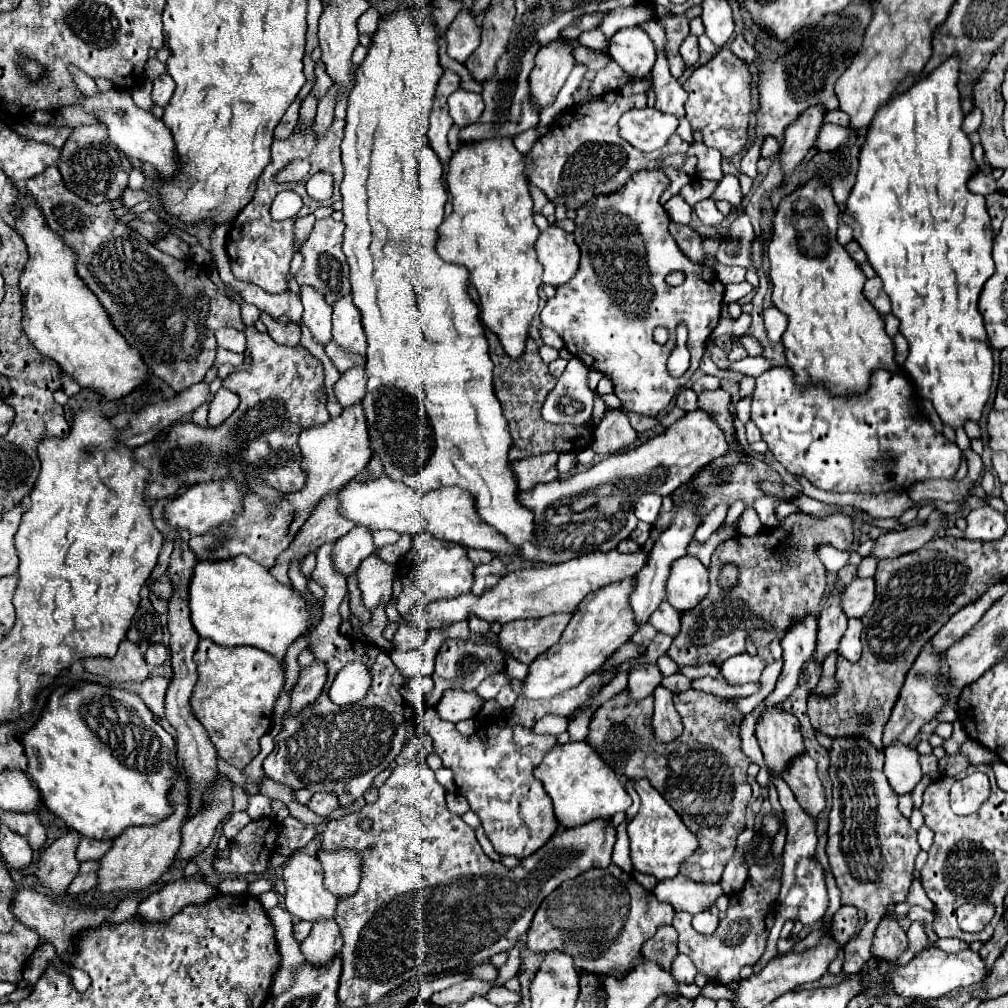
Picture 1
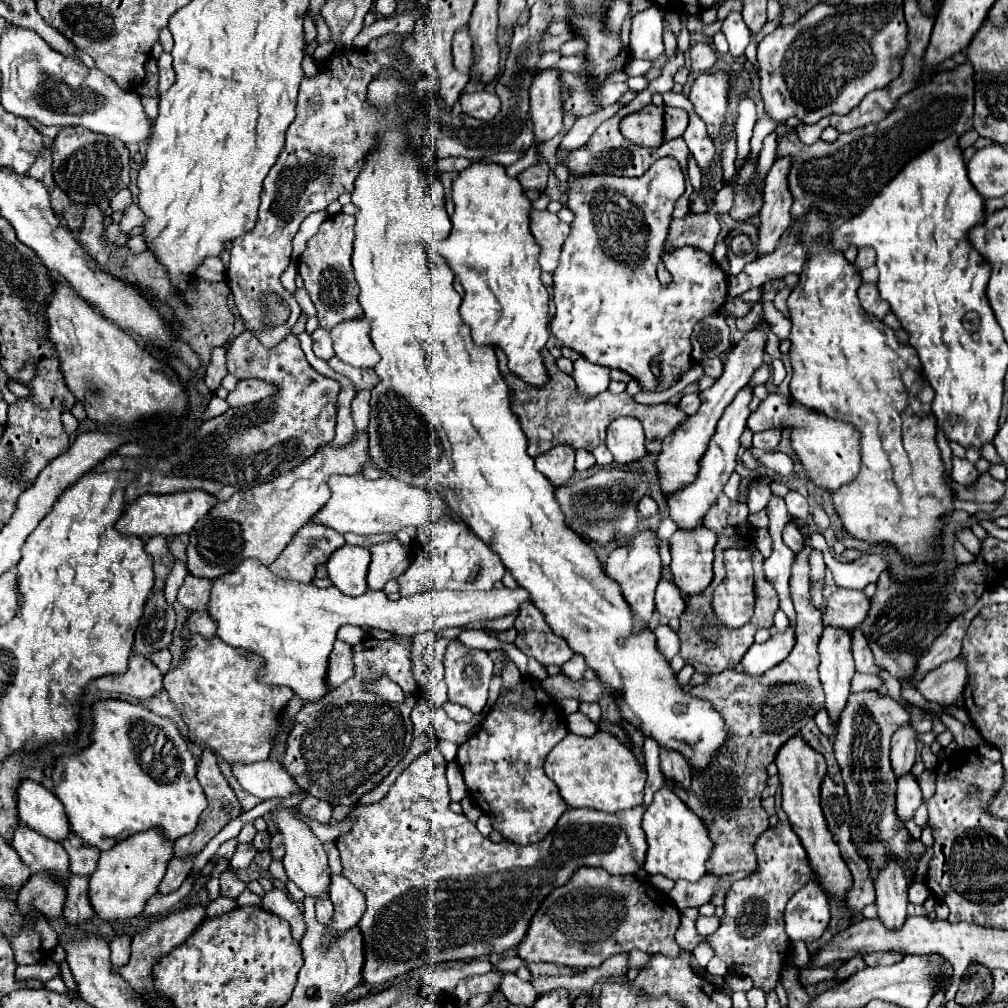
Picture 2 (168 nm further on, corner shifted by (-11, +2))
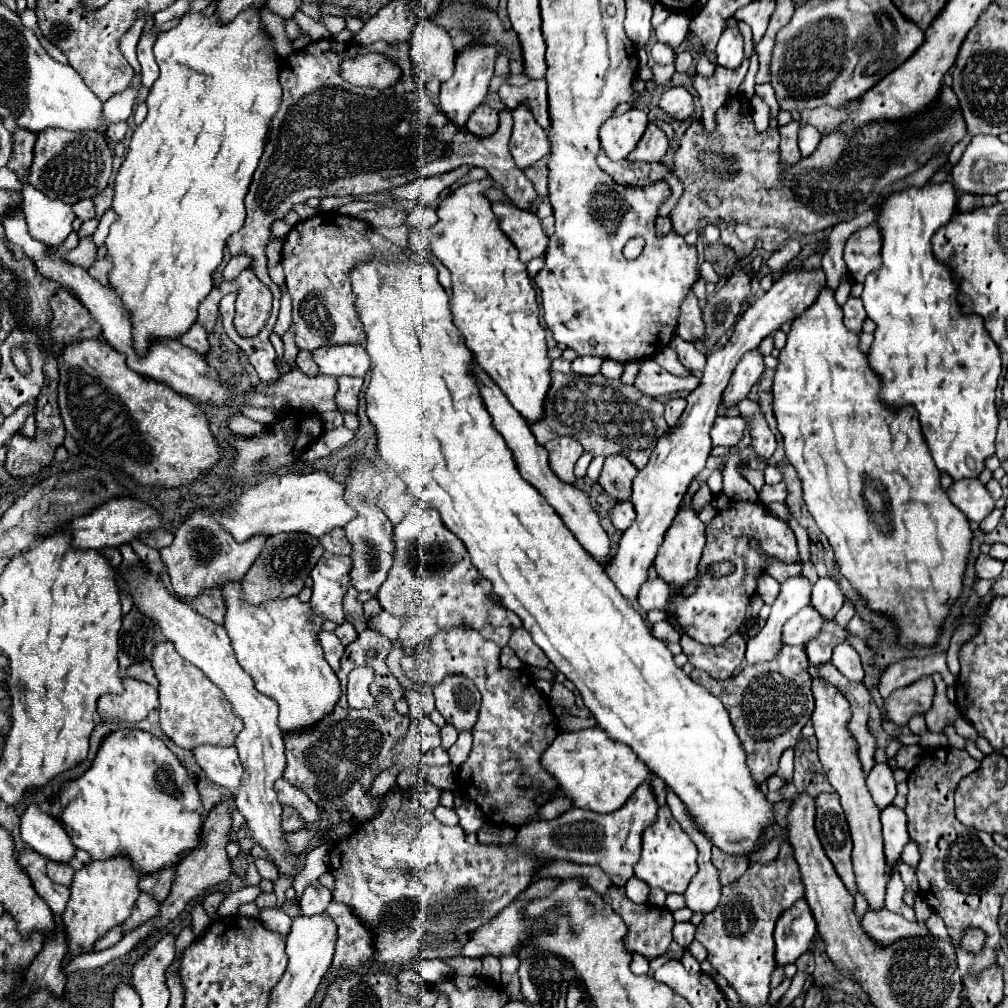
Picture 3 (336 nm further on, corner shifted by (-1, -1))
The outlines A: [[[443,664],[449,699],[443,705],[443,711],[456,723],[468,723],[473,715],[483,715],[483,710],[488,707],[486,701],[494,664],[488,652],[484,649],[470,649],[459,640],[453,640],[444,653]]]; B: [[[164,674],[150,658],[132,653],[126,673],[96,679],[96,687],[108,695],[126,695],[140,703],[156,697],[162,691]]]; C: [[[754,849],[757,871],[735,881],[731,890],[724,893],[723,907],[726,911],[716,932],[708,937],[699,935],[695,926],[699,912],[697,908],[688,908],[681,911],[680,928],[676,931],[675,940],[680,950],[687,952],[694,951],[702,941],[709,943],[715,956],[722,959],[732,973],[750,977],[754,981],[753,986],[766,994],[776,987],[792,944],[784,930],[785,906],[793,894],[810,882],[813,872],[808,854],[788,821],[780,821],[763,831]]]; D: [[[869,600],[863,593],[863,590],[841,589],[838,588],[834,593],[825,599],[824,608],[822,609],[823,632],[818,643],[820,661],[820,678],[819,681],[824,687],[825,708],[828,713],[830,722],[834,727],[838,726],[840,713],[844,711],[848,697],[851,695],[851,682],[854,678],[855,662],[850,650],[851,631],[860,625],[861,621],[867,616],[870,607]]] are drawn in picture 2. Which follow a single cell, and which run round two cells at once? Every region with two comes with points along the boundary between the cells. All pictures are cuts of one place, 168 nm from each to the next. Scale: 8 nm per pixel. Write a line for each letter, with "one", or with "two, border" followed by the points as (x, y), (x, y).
A: two, border (449, 700), (464, 706), (473, 714)
B: one
C: one
D: two, border (823, 628), (825, 626), (834, 626), (847, 629), (850, 632)

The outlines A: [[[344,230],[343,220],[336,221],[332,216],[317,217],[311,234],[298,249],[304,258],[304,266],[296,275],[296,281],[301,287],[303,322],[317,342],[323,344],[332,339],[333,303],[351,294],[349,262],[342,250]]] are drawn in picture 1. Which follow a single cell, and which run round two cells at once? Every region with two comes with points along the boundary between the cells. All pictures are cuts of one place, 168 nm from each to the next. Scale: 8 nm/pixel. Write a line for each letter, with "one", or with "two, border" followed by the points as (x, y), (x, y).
A: two, border (301, 288), (304, 285), (311, 285), (318, 289), (332, 306)

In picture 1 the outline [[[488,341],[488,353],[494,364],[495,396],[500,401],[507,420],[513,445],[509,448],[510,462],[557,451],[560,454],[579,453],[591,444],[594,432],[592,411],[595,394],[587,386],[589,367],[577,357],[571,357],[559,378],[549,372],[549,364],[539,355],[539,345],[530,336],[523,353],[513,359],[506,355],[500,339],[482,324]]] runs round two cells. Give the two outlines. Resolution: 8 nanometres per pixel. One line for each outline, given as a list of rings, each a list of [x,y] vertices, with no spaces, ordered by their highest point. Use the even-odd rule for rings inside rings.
[[[482,324],[488,341],[488,353],[494,364],[493,382],[495,396],[500,401],[503,415],[507,420],[513,445],[509,448],[510,462],[557,451],[560,454],[579,453],[591,444],[594,423],[573,426],[568,424],[552,424],[542,417],[542,408],[547,395],[556,385],[557,378],[549,372],[549,364],[539,355],[539,345],[530,336],[527,339],[523,353],[513,359],[506,355],[500,339],[494,336],[485,324]]]
[[[571,357],[567,368],[547,395],[542,417],[552,424],[581,426],[592,420],[595,394],[587,386],[589,367],[577,357]]]

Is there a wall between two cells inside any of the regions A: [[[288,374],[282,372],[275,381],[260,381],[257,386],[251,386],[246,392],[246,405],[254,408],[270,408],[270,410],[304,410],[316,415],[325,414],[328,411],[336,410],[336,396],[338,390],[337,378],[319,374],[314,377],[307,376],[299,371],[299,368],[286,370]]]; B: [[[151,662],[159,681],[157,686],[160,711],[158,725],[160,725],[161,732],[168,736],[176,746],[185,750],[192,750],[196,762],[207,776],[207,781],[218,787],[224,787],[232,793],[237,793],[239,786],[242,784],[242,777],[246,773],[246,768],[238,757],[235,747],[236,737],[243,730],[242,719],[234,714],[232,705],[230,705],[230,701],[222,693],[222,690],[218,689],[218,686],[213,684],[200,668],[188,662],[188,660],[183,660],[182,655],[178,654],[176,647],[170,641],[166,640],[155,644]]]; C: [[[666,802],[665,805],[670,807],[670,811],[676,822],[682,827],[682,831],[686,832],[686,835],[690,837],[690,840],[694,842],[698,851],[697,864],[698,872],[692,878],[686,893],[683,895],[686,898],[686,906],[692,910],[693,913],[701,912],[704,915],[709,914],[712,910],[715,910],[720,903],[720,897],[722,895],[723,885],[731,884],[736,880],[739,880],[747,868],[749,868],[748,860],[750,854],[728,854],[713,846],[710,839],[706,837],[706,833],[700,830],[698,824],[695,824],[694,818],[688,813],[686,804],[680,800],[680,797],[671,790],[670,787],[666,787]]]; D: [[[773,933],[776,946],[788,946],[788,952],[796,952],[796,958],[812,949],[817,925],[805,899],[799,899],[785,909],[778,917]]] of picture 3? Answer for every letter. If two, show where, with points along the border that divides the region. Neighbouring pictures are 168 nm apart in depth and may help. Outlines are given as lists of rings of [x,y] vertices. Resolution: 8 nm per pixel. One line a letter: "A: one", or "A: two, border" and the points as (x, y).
A: one
B: two, border (234, 746), (202, 744), (192, 750)
C: two, border (713, 846), (710, 849), (710, 861), (717, 869), (718, 878), (722, 885)
D: one

